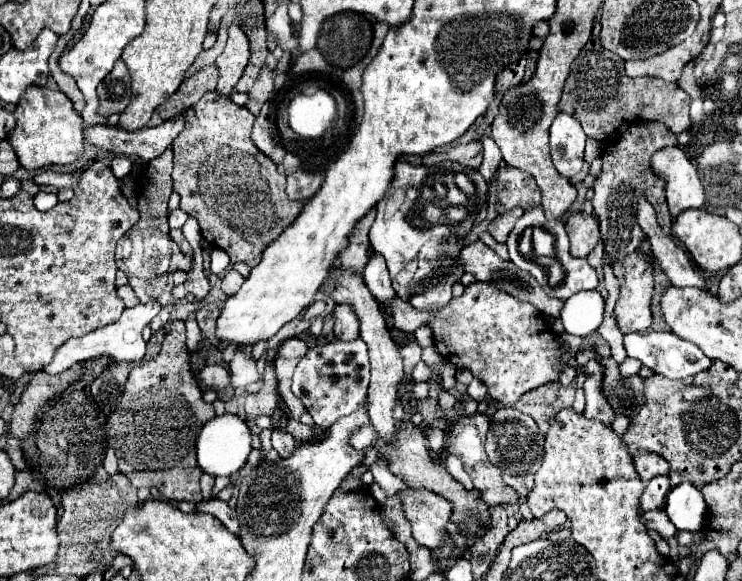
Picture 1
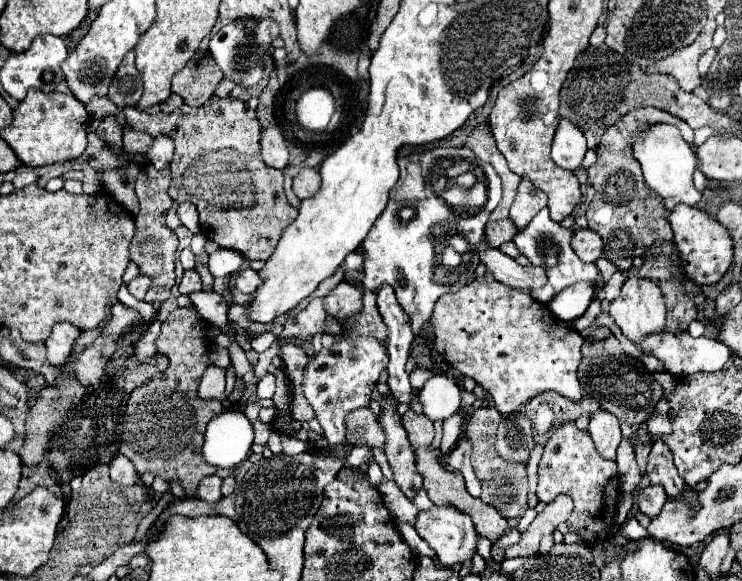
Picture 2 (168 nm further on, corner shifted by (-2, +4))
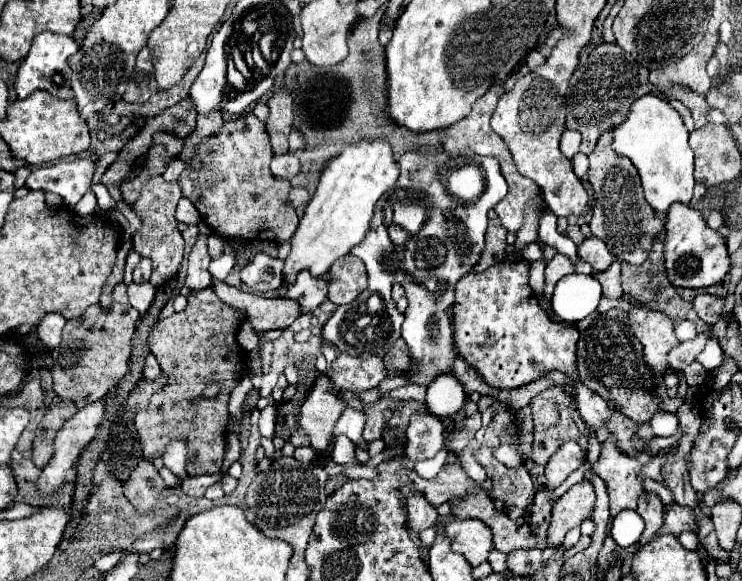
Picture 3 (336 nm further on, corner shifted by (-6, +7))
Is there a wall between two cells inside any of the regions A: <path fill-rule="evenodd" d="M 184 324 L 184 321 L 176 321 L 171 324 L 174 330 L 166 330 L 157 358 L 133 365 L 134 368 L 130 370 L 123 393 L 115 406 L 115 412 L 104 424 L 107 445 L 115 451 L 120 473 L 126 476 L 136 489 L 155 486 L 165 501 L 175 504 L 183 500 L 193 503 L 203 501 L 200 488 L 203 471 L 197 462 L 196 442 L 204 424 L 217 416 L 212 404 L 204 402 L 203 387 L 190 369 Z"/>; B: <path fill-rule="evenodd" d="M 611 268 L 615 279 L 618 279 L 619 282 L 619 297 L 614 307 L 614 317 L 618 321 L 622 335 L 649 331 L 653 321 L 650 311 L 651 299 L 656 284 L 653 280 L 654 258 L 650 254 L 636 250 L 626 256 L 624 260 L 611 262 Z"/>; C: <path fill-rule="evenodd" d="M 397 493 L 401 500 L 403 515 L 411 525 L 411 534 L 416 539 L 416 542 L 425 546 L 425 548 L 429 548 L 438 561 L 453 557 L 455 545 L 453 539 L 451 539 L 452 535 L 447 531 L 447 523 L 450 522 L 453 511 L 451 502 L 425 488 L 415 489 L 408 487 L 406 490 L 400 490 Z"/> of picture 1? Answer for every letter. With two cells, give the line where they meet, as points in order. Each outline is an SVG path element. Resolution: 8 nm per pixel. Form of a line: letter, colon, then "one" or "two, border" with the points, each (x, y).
A: one
B: one
C: one

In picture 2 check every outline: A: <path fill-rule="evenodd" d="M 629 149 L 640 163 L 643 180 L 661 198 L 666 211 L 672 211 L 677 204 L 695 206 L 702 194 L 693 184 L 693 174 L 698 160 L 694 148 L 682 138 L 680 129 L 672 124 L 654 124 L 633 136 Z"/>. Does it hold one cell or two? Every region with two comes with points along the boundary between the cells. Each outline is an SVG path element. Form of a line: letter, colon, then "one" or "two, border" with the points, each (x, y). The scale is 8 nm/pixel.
A: one

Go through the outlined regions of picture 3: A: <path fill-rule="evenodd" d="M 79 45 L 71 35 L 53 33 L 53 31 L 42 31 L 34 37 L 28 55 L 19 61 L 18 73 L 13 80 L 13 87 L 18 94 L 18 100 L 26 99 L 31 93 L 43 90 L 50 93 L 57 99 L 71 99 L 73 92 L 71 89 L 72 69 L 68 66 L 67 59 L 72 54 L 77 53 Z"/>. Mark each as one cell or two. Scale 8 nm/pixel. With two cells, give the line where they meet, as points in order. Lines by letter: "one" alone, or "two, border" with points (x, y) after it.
A: one

